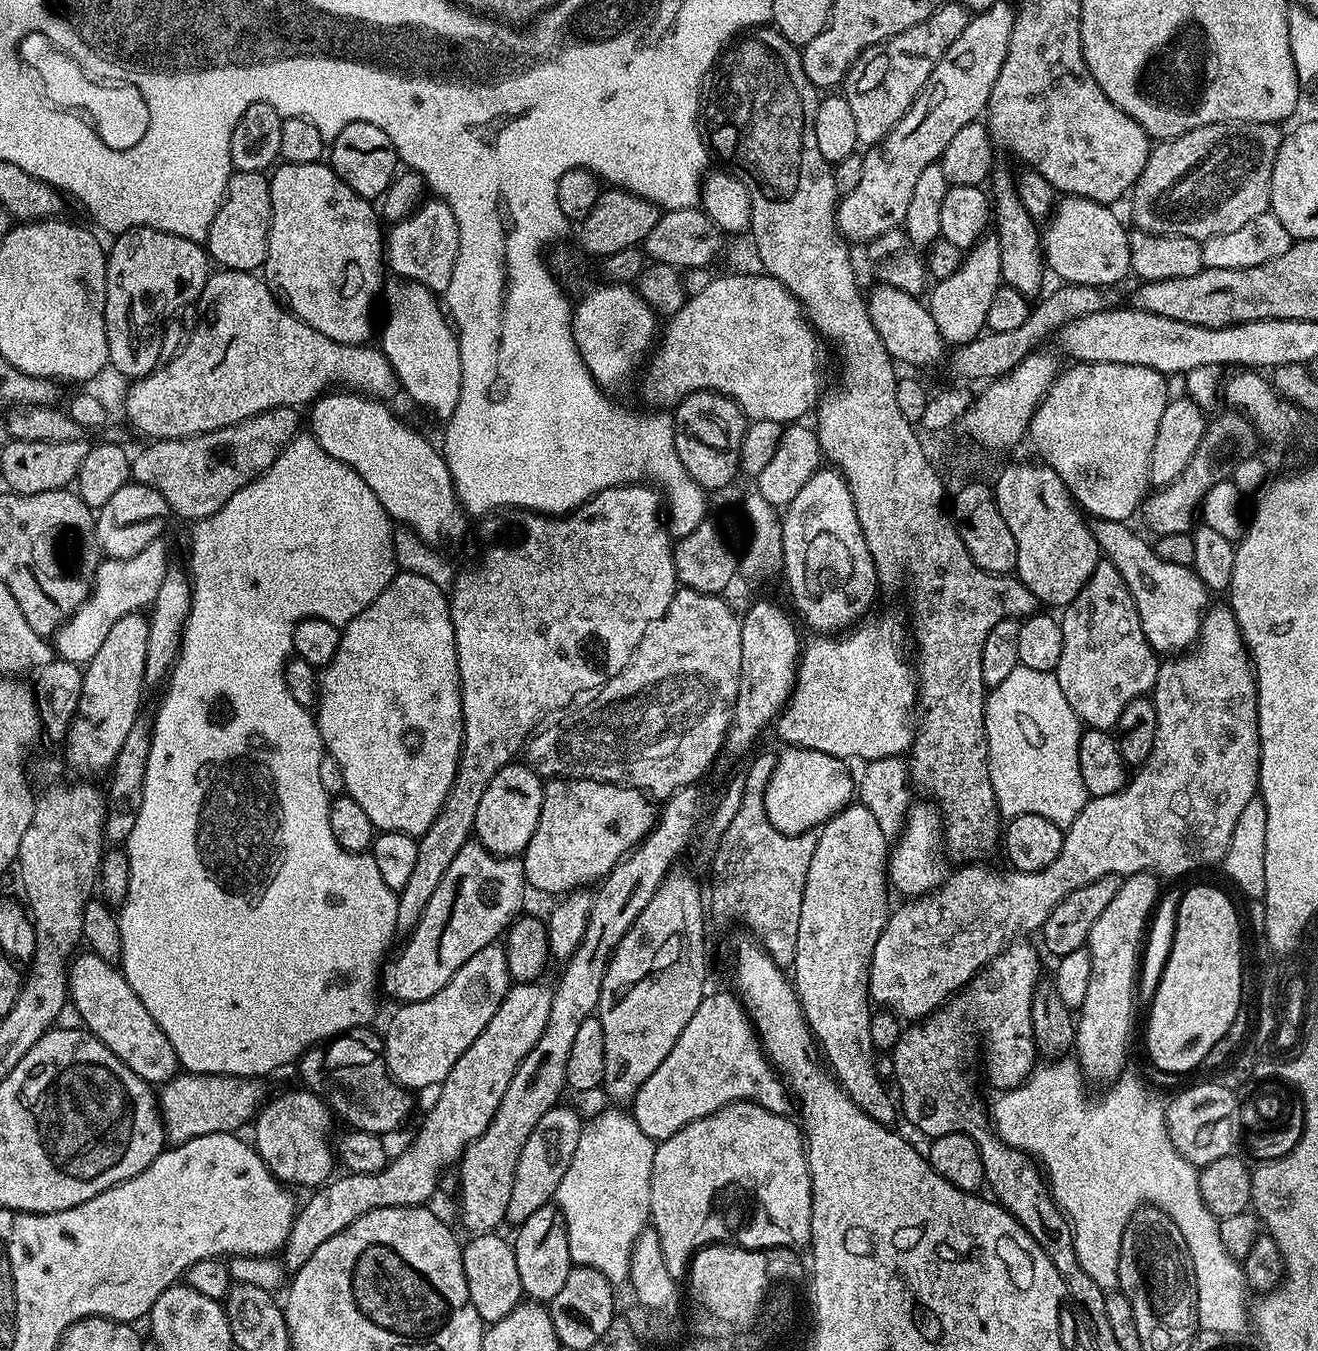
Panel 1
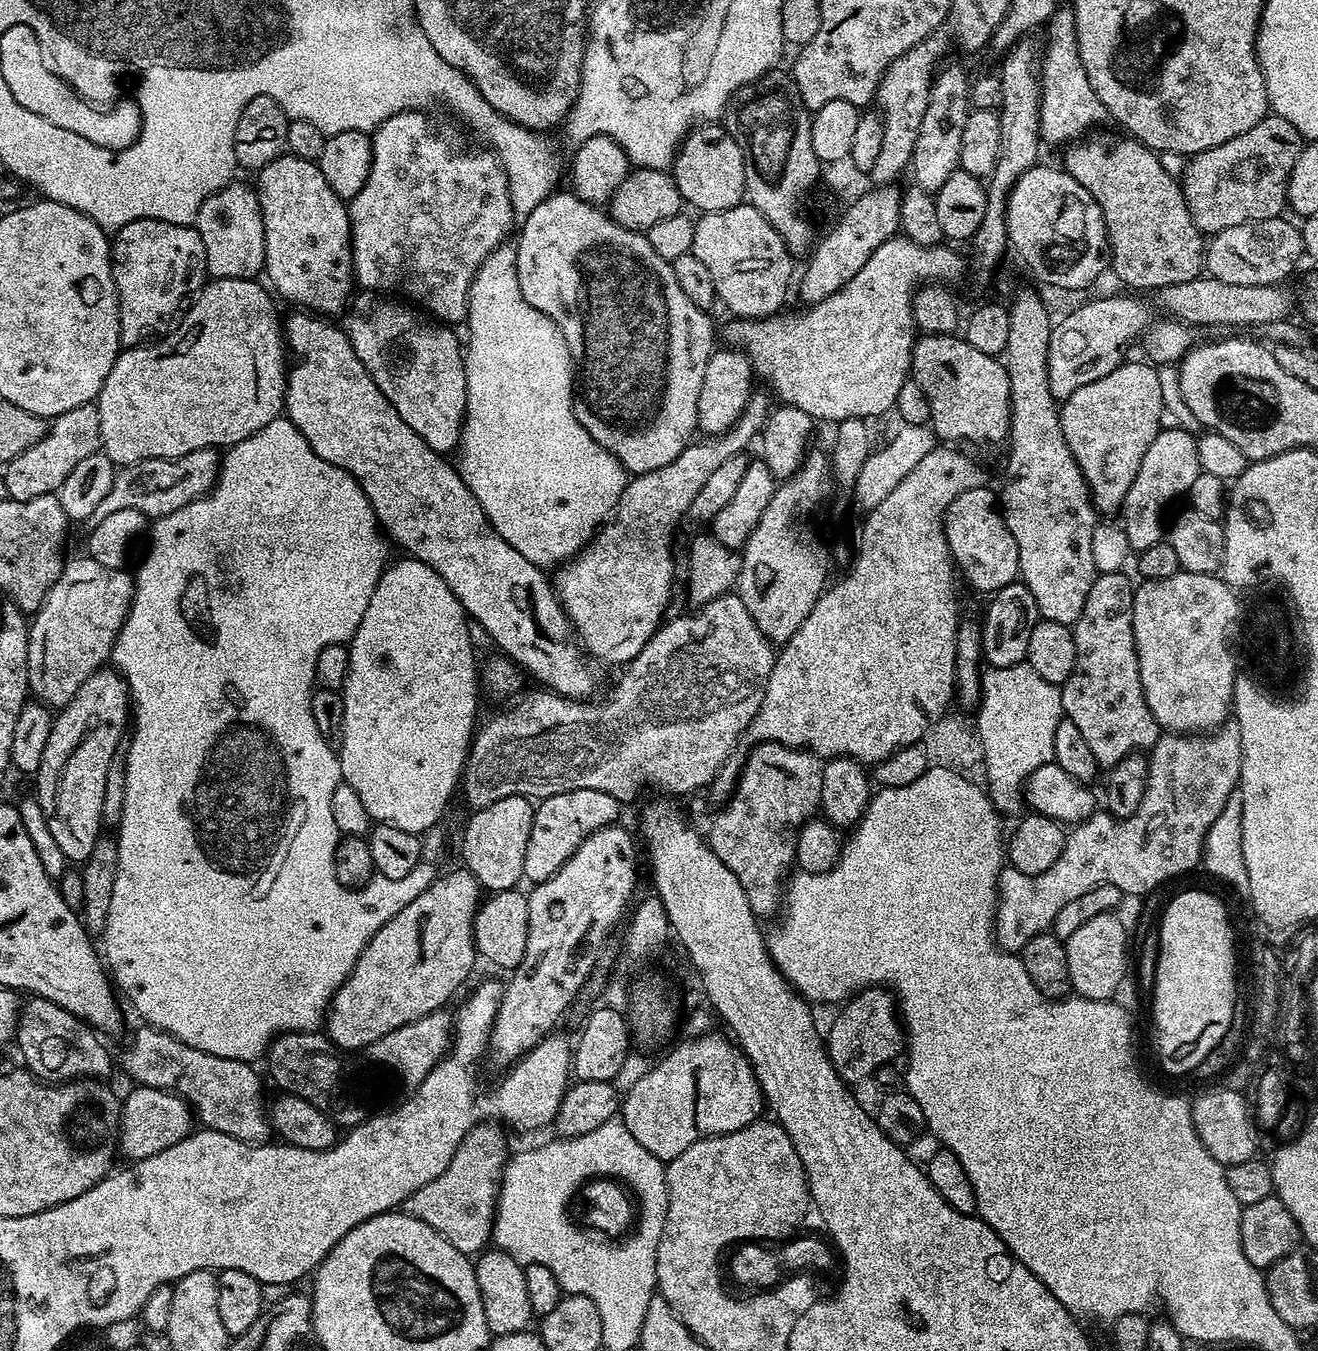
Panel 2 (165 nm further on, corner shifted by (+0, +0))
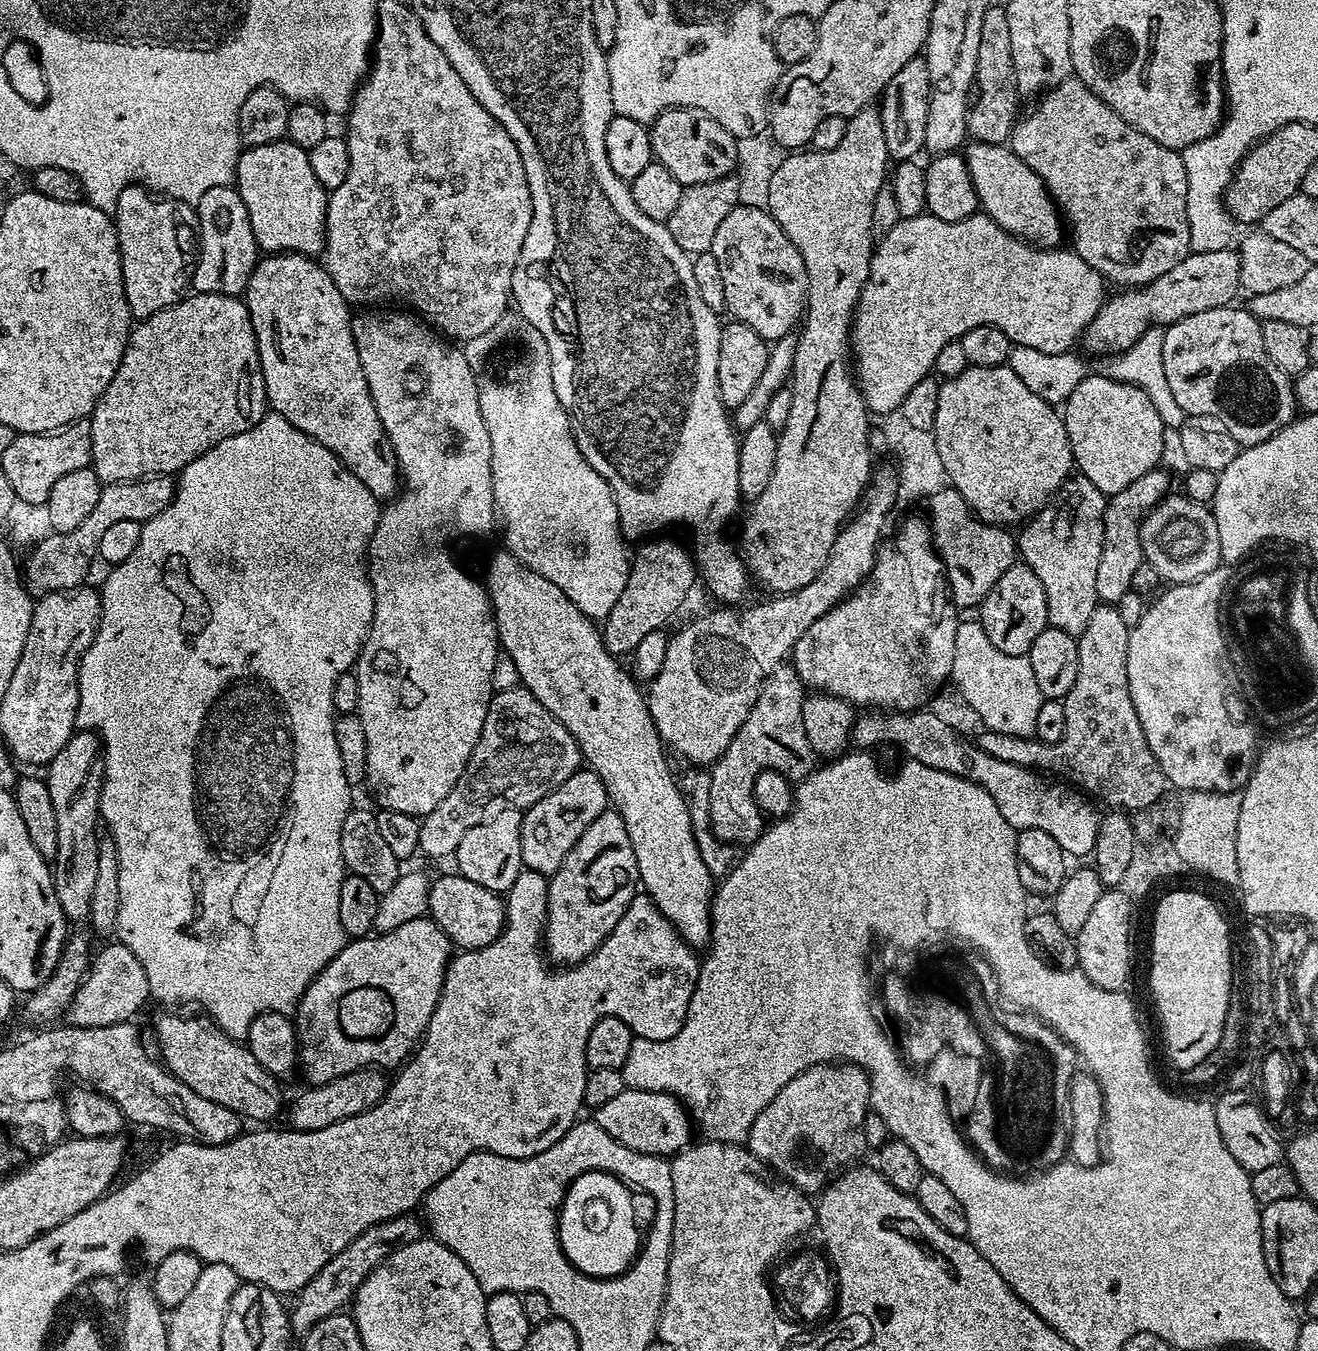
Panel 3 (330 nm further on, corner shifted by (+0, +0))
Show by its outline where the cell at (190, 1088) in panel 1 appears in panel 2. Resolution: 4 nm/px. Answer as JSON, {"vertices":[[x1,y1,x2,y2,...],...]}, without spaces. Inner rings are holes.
{"vertices":[[136,1086,133,1089,128,1097,126,1095,123,1097,120,1109,118,1148,123,1159,125,1156,125,1161,135,1162,150,1158,154,1154,162,1154,162,1150,170,1150,170,1146,174,1146,192,1135,194,1113,182,1096,157,1088]]}

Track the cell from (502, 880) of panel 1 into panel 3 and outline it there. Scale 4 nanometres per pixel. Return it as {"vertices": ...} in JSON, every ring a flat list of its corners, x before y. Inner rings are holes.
{"vertices":[[427,915,376,935,349,939,341,952,310,982,294,1009,296,1042,300,1045,298,1068,301,1073,304,1071,309,1085,347,1077,359,1068,395,1069,413,1055,428,1029,442,994,444,971,454,952,452,941]]}

